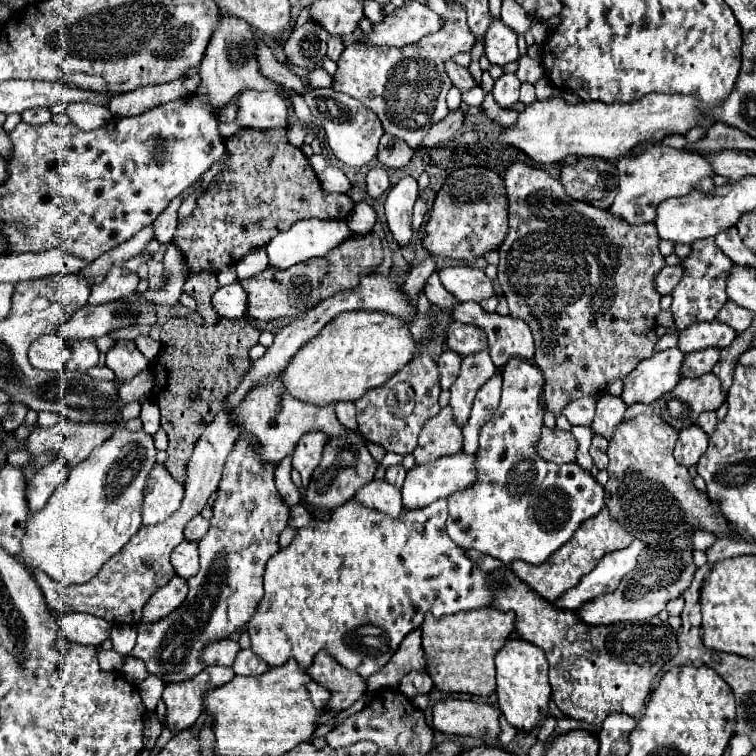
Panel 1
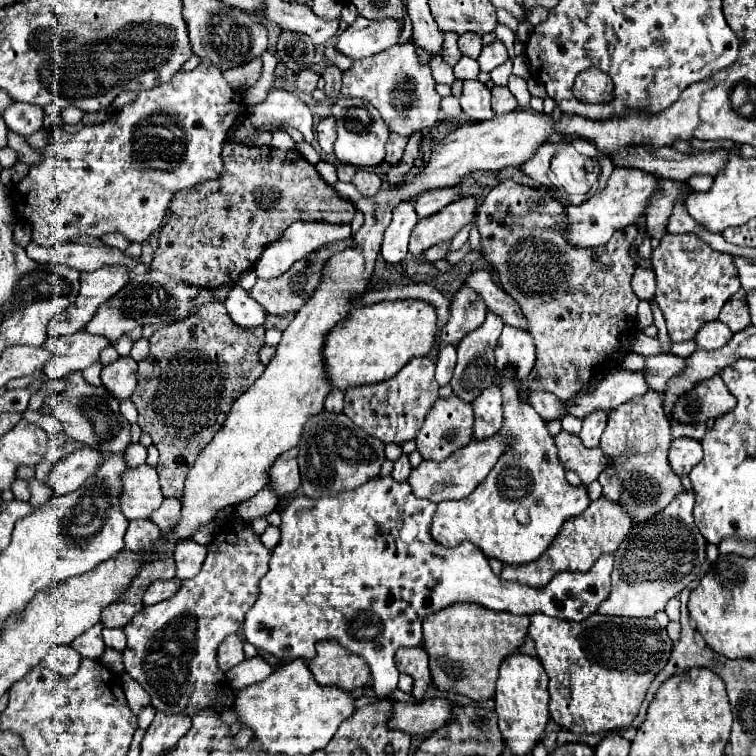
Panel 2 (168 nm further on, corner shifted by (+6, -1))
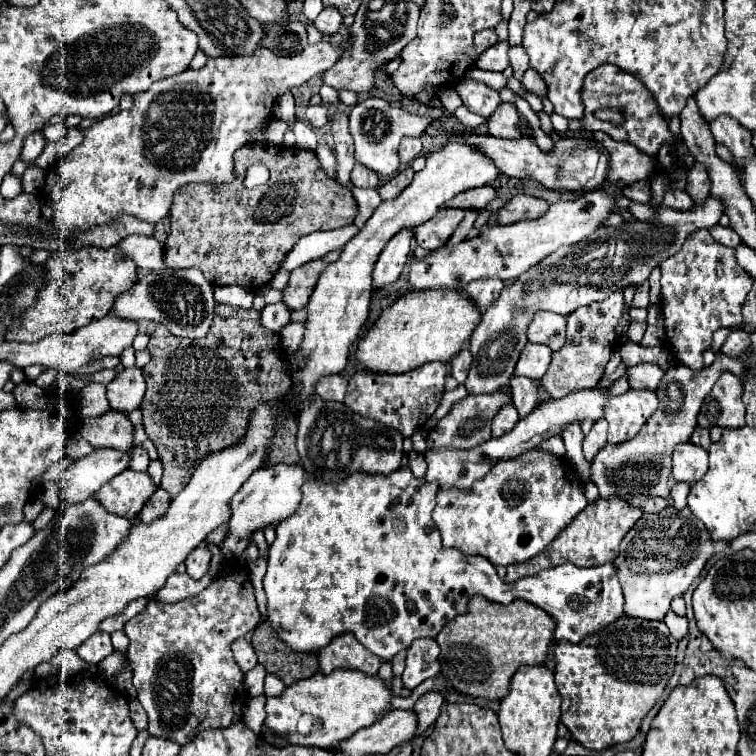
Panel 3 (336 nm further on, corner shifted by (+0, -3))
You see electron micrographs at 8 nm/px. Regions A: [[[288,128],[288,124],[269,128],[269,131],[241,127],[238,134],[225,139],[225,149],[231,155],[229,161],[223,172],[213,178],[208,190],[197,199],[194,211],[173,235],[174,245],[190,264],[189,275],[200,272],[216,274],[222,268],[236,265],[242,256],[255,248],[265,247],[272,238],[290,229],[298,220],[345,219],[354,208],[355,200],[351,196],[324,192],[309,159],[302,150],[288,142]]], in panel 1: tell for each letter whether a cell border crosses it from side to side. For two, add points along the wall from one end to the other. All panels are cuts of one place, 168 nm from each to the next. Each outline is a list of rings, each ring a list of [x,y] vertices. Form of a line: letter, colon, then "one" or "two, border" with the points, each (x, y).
A: one

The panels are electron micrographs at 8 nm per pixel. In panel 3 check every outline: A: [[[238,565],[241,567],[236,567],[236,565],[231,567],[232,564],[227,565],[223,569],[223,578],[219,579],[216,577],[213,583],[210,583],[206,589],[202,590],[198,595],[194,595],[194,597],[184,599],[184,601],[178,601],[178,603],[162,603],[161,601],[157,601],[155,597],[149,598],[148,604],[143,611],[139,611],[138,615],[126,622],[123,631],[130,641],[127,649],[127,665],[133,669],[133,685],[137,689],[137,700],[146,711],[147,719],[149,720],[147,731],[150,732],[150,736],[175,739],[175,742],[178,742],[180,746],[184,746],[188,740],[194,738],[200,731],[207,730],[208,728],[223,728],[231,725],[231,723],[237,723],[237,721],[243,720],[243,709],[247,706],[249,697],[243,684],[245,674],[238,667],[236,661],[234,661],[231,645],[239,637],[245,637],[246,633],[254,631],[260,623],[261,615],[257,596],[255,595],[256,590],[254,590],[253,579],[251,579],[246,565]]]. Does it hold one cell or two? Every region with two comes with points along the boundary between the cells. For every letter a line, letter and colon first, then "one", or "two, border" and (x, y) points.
A: one

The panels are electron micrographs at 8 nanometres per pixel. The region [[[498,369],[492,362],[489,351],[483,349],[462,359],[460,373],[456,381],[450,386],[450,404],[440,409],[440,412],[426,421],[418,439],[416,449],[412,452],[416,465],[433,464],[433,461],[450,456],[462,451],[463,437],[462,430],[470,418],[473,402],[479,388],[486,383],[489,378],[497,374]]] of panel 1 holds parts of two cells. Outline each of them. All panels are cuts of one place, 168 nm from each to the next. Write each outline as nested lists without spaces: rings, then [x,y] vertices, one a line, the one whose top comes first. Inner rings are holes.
[[[487,349],[475,352],[475,354],[470,354],[470,356],[465,356],[462,359],[458,378],[449,389],[449,406],[453,412],[454,422],[459,424],[460,429],[468,424],[479,388],[497,372],[499,371],[492,362]]]
[[[450,406],[426,421],[412,452],[416,465],[433,464],[433,461],[462,451],[463,437],[459,424],[453,419]]]

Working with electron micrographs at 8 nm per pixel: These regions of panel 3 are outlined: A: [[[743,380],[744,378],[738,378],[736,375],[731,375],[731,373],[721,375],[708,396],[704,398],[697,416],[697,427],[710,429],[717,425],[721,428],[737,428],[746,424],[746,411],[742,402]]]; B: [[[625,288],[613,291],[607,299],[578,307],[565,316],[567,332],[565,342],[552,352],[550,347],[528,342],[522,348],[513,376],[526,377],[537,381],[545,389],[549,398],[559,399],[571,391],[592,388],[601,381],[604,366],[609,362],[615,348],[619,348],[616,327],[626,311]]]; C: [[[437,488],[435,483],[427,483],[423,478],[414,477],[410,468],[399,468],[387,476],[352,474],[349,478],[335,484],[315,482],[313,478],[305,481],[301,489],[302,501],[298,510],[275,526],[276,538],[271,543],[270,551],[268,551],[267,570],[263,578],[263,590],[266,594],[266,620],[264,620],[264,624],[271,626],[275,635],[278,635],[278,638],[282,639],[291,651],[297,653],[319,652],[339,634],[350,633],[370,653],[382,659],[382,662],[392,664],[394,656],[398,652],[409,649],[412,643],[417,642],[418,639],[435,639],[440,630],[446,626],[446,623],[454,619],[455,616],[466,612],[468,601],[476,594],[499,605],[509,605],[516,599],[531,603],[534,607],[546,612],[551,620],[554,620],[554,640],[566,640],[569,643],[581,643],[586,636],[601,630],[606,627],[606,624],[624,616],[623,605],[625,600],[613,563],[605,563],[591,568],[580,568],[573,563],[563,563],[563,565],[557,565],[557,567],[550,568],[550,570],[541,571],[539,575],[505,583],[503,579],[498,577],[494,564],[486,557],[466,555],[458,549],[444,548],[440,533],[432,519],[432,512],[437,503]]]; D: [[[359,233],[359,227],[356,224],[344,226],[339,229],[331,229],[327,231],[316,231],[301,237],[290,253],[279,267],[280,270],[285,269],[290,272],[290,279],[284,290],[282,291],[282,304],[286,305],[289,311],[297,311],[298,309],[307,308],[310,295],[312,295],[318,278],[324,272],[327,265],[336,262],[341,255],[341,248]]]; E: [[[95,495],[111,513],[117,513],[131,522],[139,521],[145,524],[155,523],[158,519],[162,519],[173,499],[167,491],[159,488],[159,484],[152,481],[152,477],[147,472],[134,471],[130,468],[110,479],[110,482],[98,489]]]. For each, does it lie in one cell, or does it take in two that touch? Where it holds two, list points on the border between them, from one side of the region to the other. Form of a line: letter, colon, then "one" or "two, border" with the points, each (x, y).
A: one
B: two, border (553, 352), (550, 356), (549, 365), (538, 379), (538, 382)
C: one
D: two, border (340, 249), (333, 248), (318, 258), (297, 266), (290, 272)
E: two, border (158, 487), (137, 514), (138, 520)

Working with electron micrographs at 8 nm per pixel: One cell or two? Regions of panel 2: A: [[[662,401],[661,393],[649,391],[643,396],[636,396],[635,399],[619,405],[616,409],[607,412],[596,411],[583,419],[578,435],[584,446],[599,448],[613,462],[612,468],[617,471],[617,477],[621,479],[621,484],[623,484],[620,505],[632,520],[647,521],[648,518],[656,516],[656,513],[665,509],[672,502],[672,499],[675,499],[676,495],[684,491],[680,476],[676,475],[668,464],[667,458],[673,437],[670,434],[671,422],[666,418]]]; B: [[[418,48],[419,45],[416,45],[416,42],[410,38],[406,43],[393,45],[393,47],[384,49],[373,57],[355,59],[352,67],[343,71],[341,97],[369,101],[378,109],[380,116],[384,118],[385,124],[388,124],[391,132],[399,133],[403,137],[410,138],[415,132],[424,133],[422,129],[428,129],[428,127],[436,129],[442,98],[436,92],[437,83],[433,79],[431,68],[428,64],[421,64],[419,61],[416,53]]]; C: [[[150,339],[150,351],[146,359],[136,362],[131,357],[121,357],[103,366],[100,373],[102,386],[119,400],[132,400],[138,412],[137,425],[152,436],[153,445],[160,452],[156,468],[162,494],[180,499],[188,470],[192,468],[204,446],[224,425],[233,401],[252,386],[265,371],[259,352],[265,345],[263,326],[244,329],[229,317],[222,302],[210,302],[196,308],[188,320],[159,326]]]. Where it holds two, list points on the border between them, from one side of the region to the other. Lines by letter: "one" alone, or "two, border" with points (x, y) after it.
A: two, border (607, 412), (606, 423), (599, 438), (599, 447)
B: one
C: two, border (137, 362), (136, 385), (130, 398)

